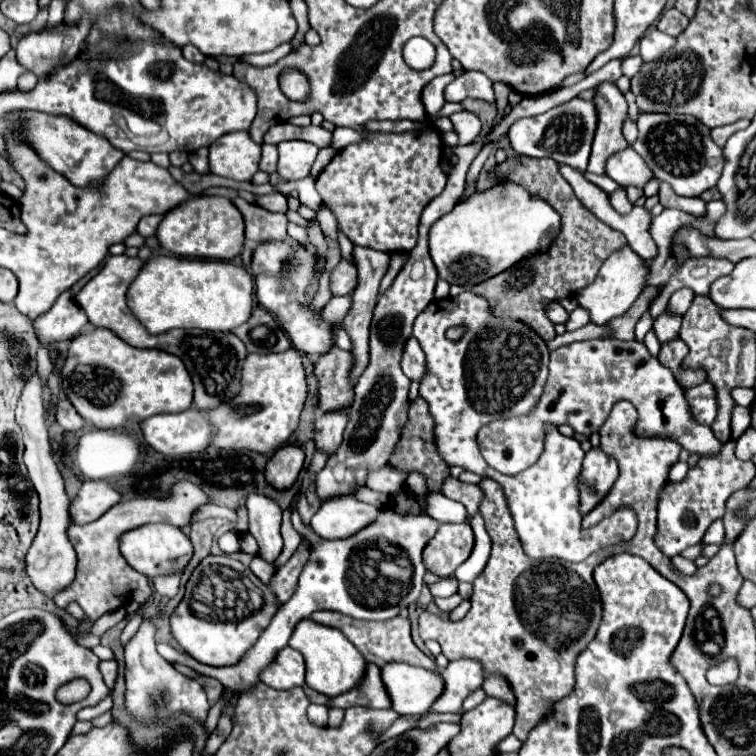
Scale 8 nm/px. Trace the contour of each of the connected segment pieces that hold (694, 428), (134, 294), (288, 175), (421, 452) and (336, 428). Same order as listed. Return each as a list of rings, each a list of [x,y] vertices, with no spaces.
[[[616,338],[572,342],[550,354],[548,370],[544,392],[528,414],[494,420],[478,434],[478,446],[484,460],[498,472],[518,474],[530,468],[544,448],[546,424],[568,424],[576,434],[584,436],[598,432],[618,400],[628,400],[636,406],[636,436],[668,438],[684,446],[688,452],[698,452],[700,456],[714,456],[722,446],[710,426],[694,420],[694,414],[684,398],[684,388],[680,388],[674,374],[662,366],[658,358],[650,356],[642,342],[624,342]]]
[[[154,256],[146,260],[144,268],[132,282],[128,290],[128,306],[134,316],[148,328],[150,334],[162,334],[174,328],[202,328],[214,332],[230,332],[238,324],[244,324],[252,312],[252,290],[254,280],[244,270],[232,262],[222,260],[198,260],[198,258],[178,258],[178,256]]]
[[[280,142],[280,160],[278,160],[278,174],[284,180],[300,180],[310,174],[310,168],[316,160],[318,148],[310,142]]]
[[[420,396],[410,402],[408,422],[404,424],[400,440],[398,440],[394,452],[390,454],[390,460],[386,464],[390,464],[392,468],[398,468],[400,472],[406,472],[406,474],[418,472],[426,478],[428,492],[442,492],[442,484],[450,476],[450,466],[438,456],[438,450],[434,448],[434,418],[430,416],[428,406]]]
[[[316,412],[316,430],[314,430],[316,450],[322,450],[328,456],[332,456],[338,450],[338,444],[342,444],[346,422],[348,422],[346,412],[328,412],[328,414]]]

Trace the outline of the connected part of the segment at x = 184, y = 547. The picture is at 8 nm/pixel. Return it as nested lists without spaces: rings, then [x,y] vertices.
[[[148,524],[140,526],[136,530],[130,530],[122,534],[120,542],[120,552],[134,566],[134,570],[142,572],[146,578],[154,580],[158,576],[172,576],[172,574],[182,574],[186,564],[190,562],[194,554],[194,546],[190,538],[182,532],[182,528],[172,526],[172,524]]]

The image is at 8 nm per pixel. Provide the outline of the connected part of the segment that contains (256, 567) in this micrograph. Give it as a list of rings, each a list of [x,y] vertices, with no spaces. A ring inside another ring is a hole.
[[[255,555],[249,566],[250,570],[266,585],[275,572],[275,564],[268,563],[258,555]]]

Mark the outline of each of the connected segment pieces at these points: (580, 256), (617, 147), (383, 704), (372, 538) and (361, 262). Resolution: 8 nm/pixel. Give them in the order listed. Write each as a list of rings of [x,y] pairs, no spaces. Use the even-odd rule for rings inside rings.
[[[510,156],[500,166],[496,166],[492,176],[496,182],[512,180],[512,182],[524,186],[526,190],[534,192],[536,196],[542,196],[562,216],[562,230],[548,252],[544,252],[542,256],[536,254],[528,260],[522,260],[520,264],[512,266],[510,270],[494,276],[490,280],[480,282],[472,290],[476,294],[488,298],[488,302],[492,304],[492,308],[498,316],[522,320],[524,324],[534,328],[548,342],[556,336],[556,332],[554,332],[554,324],[550,320],[546,320],[544,306],[554,301],[558,302],[566,296],[576,296],[578,290],[582,290],[584,286],[594,282],[604,260],[612,252],[616,252],[616,250],[624,248],[624,244],[628,244],[626,236],[622,232],[610,228],[602,220],[598,220],[586,206],[582,206],[582,202],[576,198],[572,186],[558,172],[558,162],[554,162],[554,160],[546,160],[546,158],[532,160],[528,156]]]
[[[600,84],[596,98],[598,98],[598,128],[592,144],[588,172],[604,174],[606,160],[628,146],[622,134],[628,104],[614,84]]]
[[[368,664],[366,680],[362,686],[336,696],[330,700],[328,708],[352,708],[352,706],[364,706],[374,709],[390,709],[391,701],[384,684],[382,684],[382,672],[376,664]]]
[[[382,508],[374,524],[366,526],[364,530],[350,536],[348,540],[322,540],[320,544],[314,544],[312,552],[310,552],[310,562],[304,566],[304,570],[300,574],[296,594],[286,604],[282,604],[278,614],[272,618],[270,626],[262,632],[258,642],[242,656],[242,660],[234,666],[212,668],[212,666],[204,666],[198,660],[190,658],[190,668],[194,668],[196,672],[200,672],[204,676],[216,678],[222,686],[230,688],[232,692],[244,694],[244,692],[250,692],[252,688],[256,688],[256,684],[260,682],[262,670],[268,664],[274,662],[274,656],[278,654],[278,650],[288,646],[288,640],[294,632],[294,626],[300,620],[310,618],[312,612],[316,612],[316,610],[334,610],[334,612],[342,612],[346,616],[360,618],[360,620],[390,620],[390,618],[398,616],[402,608],[406,608],[408,604],[412,604],[420,596],[420,590],[424,586],[422,576],[426,572],[426,568],[422,564],[422,548],[436,534],[436,530],[438,530],[438,522],[430,516],[398,514],[392,508]]]
[[[354,246],[352,258],[354,258],[354,264],[356,264],[356,268],[358,268],[358,288],[356,288],[356,292],[352,294],[352,308],[350,308],[350,312],[346,314],[346,318],[344,318],[344,330],[350,334],[350,338],[352,338],[352,342],[354,342],[352,354],[358,358],[358,360],[356,360],[358,364],[356,364],[354,370],[352,370],[352,380],[356,380],[356,378],[364,372],[364,368],[366,368],[366,364],[368,364],[368,360],[370,360],[370,356],[368,356],[368,332],[370,332],[372,312],[374,312],[376,302],[378,302],[380,280],[384,278],[386,270],[388,270],[390,256],[388,256],[386,252],[378,252],[378,250],[374,250],[374,248]]]

